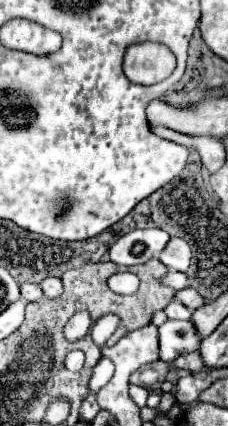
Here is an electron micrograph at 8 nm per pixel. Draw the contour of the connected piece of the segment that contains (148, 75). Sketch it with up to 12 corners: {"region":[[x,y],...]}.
{"region":[[166,45],[126,47],[122,67],[132,83],[152,85],[174,71]]}

